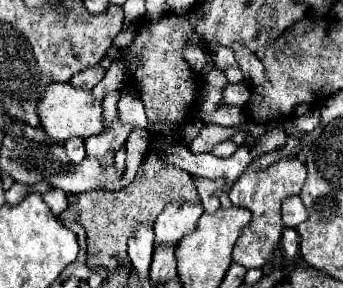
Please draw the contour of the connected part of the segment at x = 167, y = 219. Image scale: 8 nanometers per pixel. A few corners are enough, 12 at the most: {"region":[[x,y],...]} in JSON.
{"region":[[170,203],[154,223],[154,245],[176,247],[196,229],[202,205]]}

